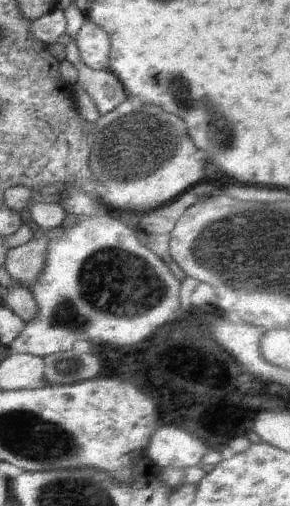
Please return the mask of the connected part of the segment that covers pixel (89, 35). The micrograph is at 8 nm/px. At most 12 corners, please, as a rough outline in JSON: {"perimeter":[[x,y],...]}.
{"perimeter":[[87,19],[75,37],[81,59],[109,69],[108,33]]}

